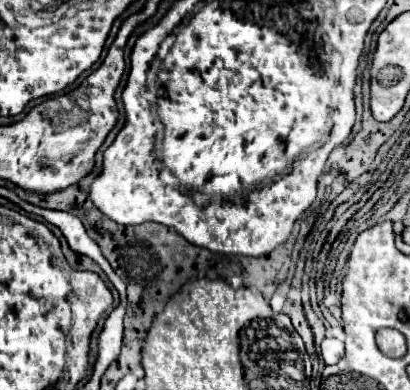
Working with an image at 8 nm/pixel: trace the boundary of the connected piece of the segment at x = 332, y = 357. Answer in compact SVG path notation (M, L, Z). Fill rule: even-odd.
M326 338L322 342L322 358L326 364L336 364L340 358L344 356L344 344L334 340L334 338Z

